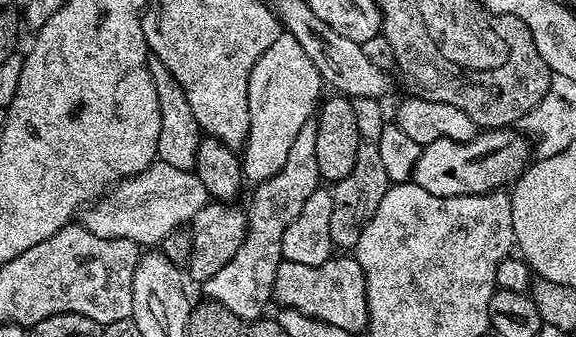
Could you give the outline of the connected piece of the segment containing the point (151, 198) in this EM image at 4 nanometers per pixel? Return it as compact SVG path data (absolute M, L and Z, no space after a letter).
M156 161L140 175L119 180L102 199L90 204L82 212L81 226L97 237L128 239L140 245L159 245L167 234L178 227L188 226L191 218L208 201L205 185L194 170L173 169L173 165Z

